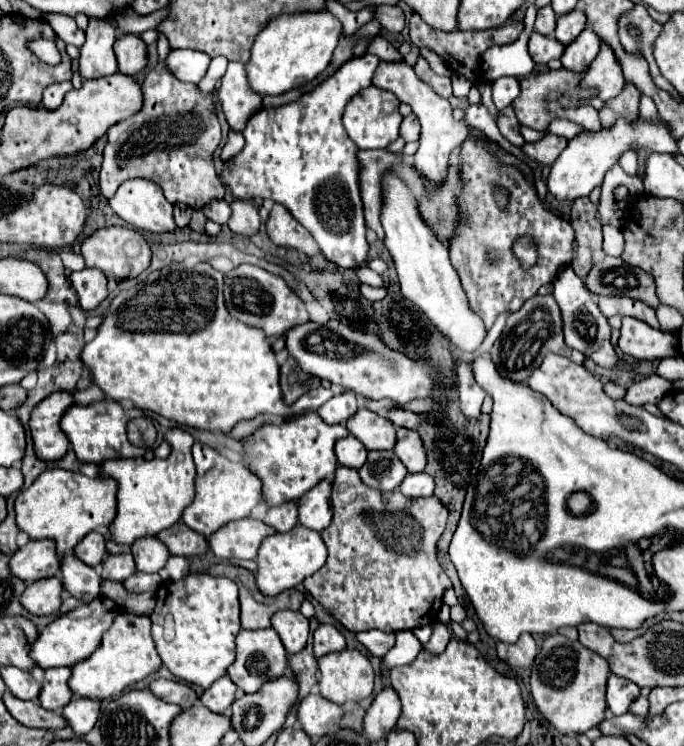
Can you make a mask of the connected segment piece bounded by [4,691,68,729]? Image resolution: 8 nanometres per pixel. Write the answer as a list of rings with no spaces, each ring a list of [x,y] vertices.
[[[10,691],[4,693],[4,705],[10,711],[10,715],[26,727],[62,729],[68,725],[66,719],[58,711],[48,711],[38,701],[22,701],[14,697]]]

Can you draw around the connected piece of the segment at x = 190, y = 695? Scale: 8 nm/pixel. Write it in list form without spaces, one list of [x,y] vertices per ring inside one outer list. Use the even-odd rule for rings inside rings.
[[[156,679],[150,683],[150,691],[158,695],[162,701],[176,703],[184,709],[192,707],[198,701],[198,695],[194,689],[190,689],[186,683],[180,681],[166,681],[166,679]]]

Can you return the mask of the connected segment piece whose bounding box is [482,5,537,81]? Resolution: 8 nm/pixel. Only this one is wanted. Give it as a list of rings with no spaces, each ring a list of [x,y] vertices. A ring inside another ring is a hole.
[[[534,5],[527,8],[524,18],[525,30],[516,41],[518,45],[494,45],[482,55],[482,71],[486,79],[494,81],[502,75],[514,75],[518,79],[524,79],[534,73],[536,63],[528,53],[528,40],[534,32],[536,14],[537,9]]]

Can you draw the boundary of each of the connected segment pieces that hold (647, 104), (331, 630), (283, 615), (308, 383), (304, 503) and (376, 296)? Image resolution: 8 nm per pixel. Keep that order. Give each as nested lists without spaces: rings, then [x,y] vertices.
[[[642,95],[640,97],[640,115],[642,117],[658,117],[658,111],[656,111],[656,105],[654,105],[654,101],[650,101],[650,97],[646,97],[646,95]]]
[[[322,623],[314,631],[314,655],[316,657],[322,657],[322,655],[334,653],[334,651],[342,651],[344,647],[346,647],[346,639],[336,625]]]
[[[278,611],[272,615],[272,627],[278,631],[290,655],[304,649],[310,635],[310,621],[300,611]]]
[[[288,357],[286,363],[280,367],[280,389],[286,403],[294,403],[300,395],[308,393],[310,389],[316,389],[322,385],[318,377],[312,375],[300,375],[300,365],[294,357]]]
[[[328,479],[312,487],[304,497],[300,497],[298,523],[314,531],[326,529],[326,525],[330,525],[332,521],[330,497],[332,497],[332,483]]]
[[[360,283],[360,291],[370,301],[380,301],[386,295],[386,287],[372,287],[372,285],[366,285],[366,283]]]

